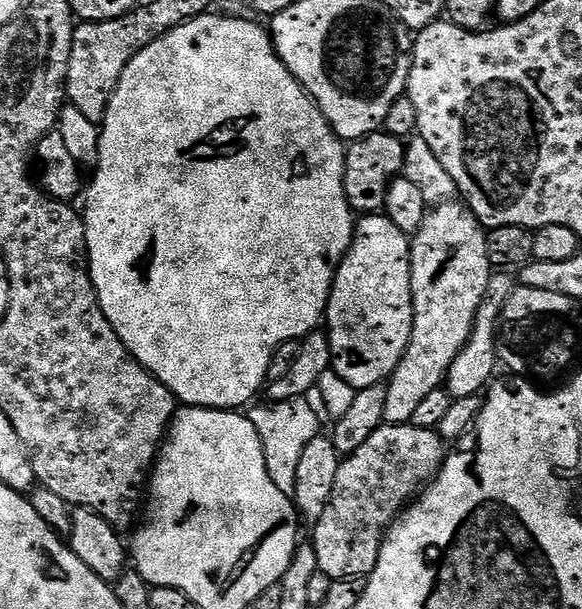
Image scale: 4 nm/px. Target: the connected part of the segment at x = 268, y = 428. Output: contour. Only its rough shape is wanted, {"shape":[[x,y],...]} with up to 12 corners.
{"shape":[[308,397],[254,405],[271,480],[292,495],[303,448],[318,437]]}

